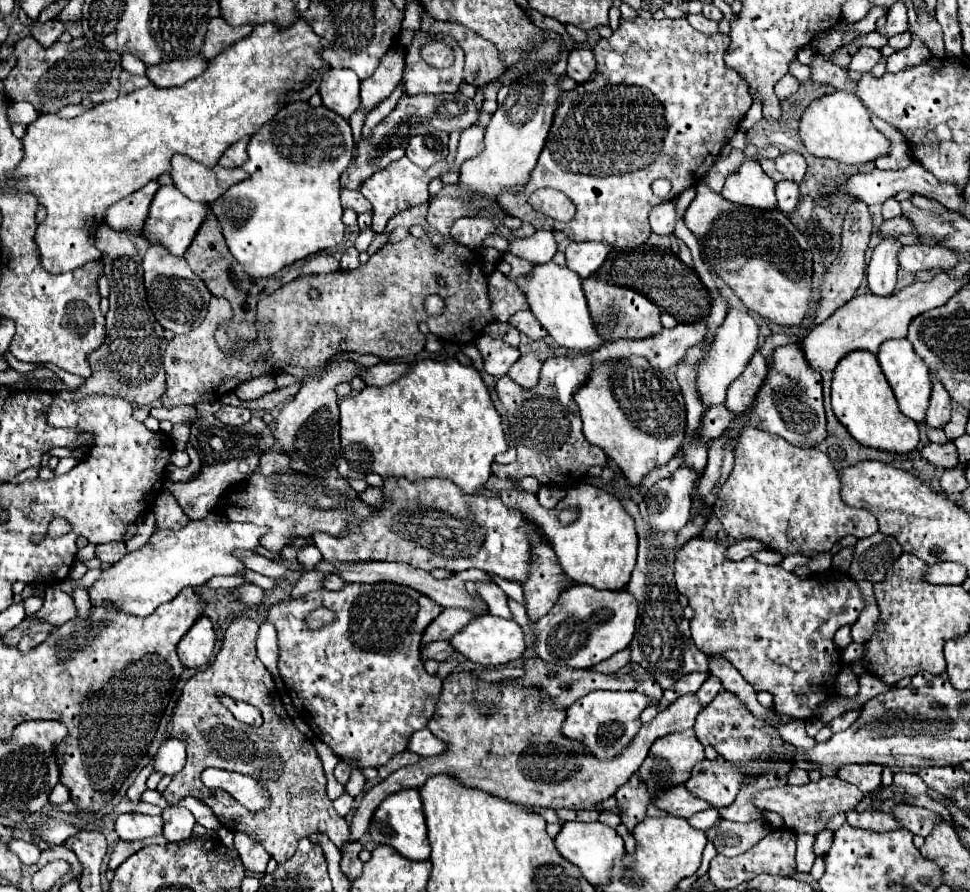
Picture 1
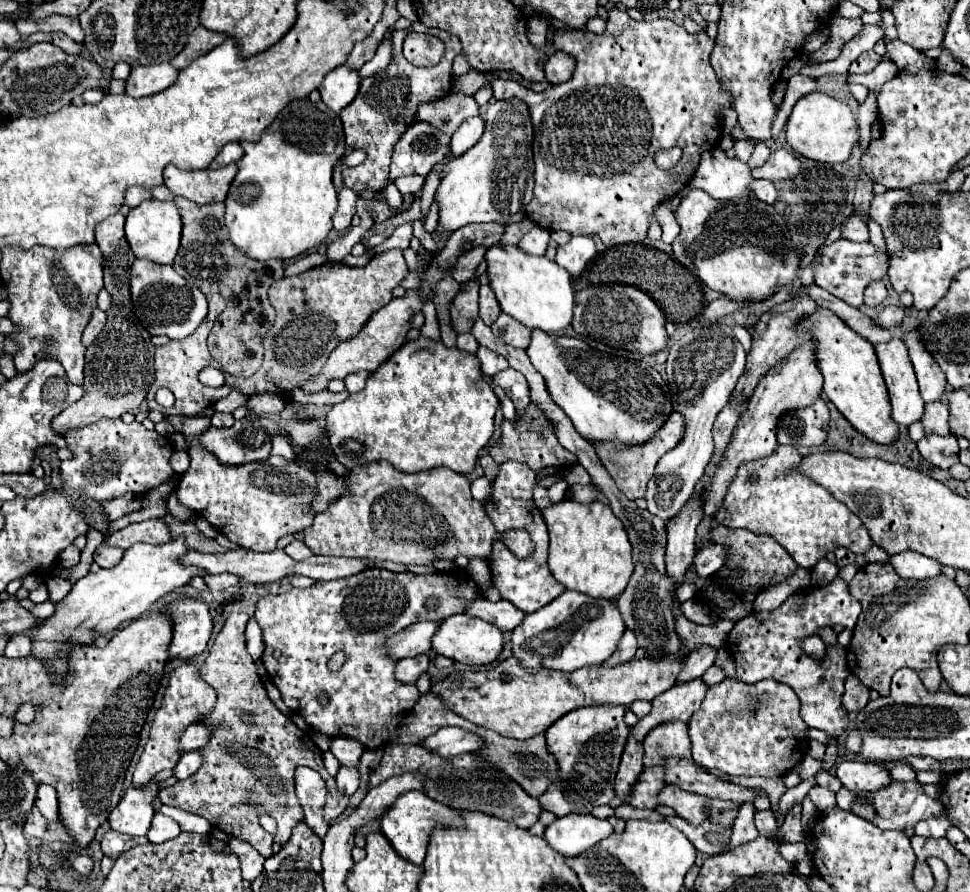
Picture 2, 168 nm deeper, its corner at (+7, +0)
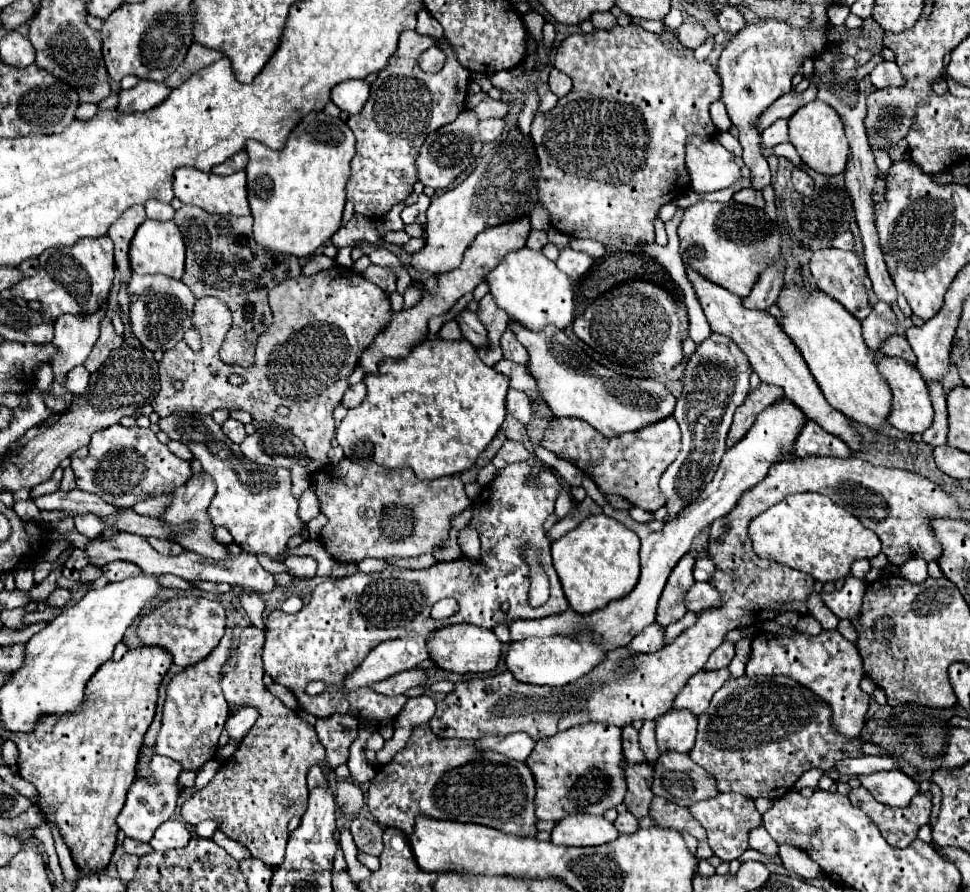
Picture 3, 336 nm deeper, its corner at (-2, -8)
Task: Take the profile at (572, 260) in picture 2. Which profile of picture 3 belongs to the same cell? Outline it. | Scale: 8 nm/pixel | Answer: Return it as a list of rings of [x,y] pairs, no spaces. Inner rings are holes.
[[[567,247],[559,253],[559,259],[555,263],[571,279],[579,279],[581,275],[585,275],[589,271],[589,267],[593,265],[593,259],[585,253],[579,253],[579,251],[573,251],[573,249]]]

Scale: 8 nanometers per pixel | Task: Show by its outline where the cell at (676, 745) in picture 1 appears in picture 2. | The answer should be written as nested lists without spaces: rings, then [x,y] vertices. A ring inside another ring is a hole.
[[[674,721],[654,727],[642,743],[644,747],[644,767],[666,765],[668,759],[686,759],[696,765],[692,759],[692,743],[688,737],[688,725]]]

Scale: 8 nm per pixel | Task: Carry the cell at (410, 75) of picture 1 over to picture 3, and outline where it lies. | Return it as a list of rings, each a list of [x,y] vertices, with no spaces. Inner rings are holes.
[[[403,31],[399,49],[371,85],[371,97],[363,111],[359,115],[339,115],[357,139],[357,153],[351,161],[351,179],[347,183],[347,201],[355,205],[355,213],[373,221],[383,219],[393,205],[403,203],[413,193],[413,185],[417,183],[415,157],[425,137],[451,123],[465,109],[463,99],[467,97],[469,71],[459,65],[447,41],[441,43],[447,49],[447,63],[441,71],[425,73],[419,67],[419,55],[433,43],[435,39],[423,37],[417,31]]]

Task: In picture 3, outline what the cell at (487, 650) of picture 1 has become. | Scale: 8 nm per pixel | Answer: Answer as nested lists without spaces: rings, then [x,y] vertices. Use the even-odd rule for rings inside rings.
[[[449,625],[441,627],[439,631],[433,631],[433,635],[427,637],[429,643],[429,659],[445,671],[451,673],[489,673],[499,663],[501,655],[501,641],[497,635],[489,629],[481,629],[477,625]]]

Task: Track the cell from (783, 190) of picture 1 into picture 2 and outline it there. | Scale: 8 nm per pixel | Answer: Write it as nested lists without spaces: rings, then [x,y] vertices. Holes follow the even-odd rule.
[[[760,179],[760,181],[752,183],[750,189],[752,189],[754,197],[760,199],[760,201],[764,201],[764,203],[774,205],[774,201],[778,199],[778,189],[776,189],[776,185],[774,185],[772,181],[764,181],[764,179]]]

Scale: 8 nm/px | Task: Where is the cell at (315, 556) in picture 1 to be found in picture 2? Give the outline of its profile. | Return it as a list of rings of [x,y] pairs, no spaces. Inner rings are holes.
[[[294,539],[290,545],[286,545],[284,551],[286,551],[292,559],[296,559],[296,561],[302,561],[302,559],[306,559],[306,557],[312,555],[312,551],[310,551],[302,541],[298,541],[298,539]]]

